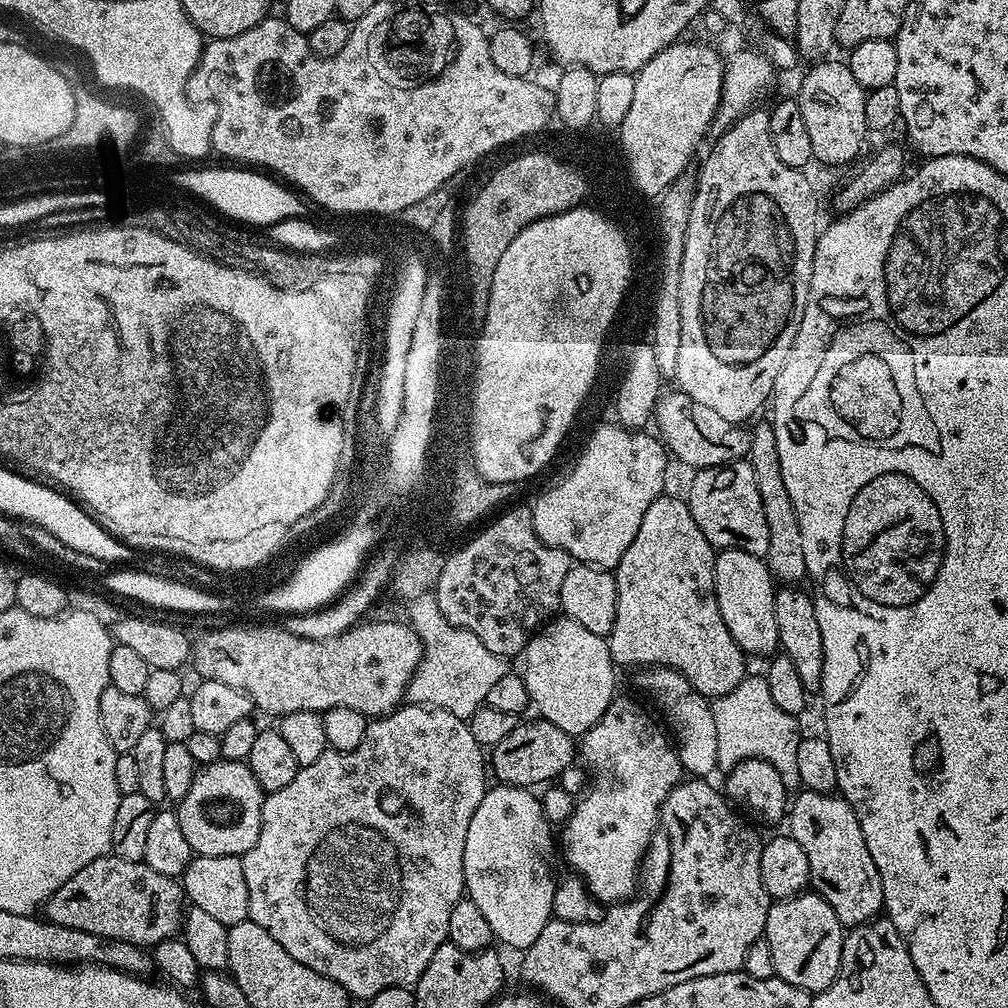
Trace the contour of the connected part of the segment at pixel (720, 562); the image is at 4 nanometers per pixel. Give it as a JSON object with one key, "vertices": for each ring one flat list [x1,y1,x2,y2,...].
{"vertices":[[726,548,716,553,714,562,714,586,718,598,718,610,722,610,722,622,730,630,730,638,749,657,768,658,780,648,778,618,774,618,774,602,778,591,772,571,761,557,746,554,746,550]]}

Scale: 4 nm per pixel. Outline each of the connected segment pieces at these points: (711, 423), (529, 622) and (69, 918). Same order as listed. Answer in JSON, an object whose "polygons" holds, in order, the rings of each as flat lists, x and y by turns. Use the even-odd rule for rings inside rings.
{"polygons":[[[679,390,665,391,657,400,654,424,660,427,659,435,667,451,691,470,733,464,735,460,745,459,752,441,749,429,744,424,728,422,722,418,722,414,702,406,702,402,694,402,694,398]],[[527,511,524,512,508,512,505,516,500,516,493,522,489,528,482,527,467,542,461,543,456,553,449,555,445,564,441,568,441,572,437,576,437,582,434,587,434,595,438,602,438,608,442,610,442,614,456,628,465,628,470,630,478,638,478,642,482,642,482,646,486,646,486,650,490,650,494,654,505,658,519,657,523,653,534,632,537,631,549,618,557,615,560,606,560,595,562,594,562,582,566,579,566,574,573,566,572,557,568,556,562,550,554,546,546,546,546,542,542,542,538,538,538,534,532,525,531,515]],[[111,854,94,858,90,866,82,866,74,878,62,882,56,893,42,905,43,915,56,924,74,930,86,930,86,934,94,934,98,938,137,944,145,950,175,937,181,931,185,911,186,897,177,877,158,874,158,870,150,870,150,866,143,860,127,860]]]}

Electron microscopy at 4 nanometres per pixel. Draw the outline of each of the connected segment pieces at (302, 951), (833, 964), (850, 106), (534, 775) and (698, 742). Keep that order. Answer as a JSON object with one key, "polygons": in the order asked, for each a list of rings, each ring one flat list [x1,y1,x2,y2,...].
{"polygons":[[[401,703,389,716,369,719,366,735,354,750,349,752,324,752,322,758,310,762,310,766,300,768,294,779,282,790,274,790,264,797,262,806,262,826,258,830,258,842,242,858,242,874,246,874,248,891,248,919,252,920,286,954,298,958,302,966,318,970,326,978,338,982,347,990,349,997,356,996,361,1002,367,1002,387,988,407,988,419,985,434,950,448,939,450,930,450,913,454,906,465,895,464,886,464,851,466,834,470,830,470,818,482,802,486,791,485,749,470,734,468,720,450,714,450,710,431,708,429,704]],[[805,890,798,896,789,896,786,900,776,900,769,907,763,939,770,942,770,950,774,953,776,976,790,982,790,986,798,986,803,992,815,994,826,990,834,982,842,958,845,935,845,925,840,923,838,914,834,914,834,910,830,910,830,902,826,902,814,890]],[[824,58,811,65,809,72,800,80,800,93,794,96,798,110,802,110,802,119,806,131,810,133,810,150,813,161,821,160,824,164,848,164,860,152,864,139,870,136,866,126,866,98,868,92,858,86,854,74,850,74,847,63,843,59]],[[535,718,530,722,521,721,502,742,493,745,490,752,490,772,502,784,513,784,515,788,531,789,532,784,547,785,555,776,563,774,576,759,578,746,575,739,560,730,550,721]],[[648,666,637,671,635,676,637,686,660,707,660,712,664,715,663,723,670,729,675,747,680,753,681,769,696,778,711,777,711,772,717,771,718,729,714,727,709,697,696,691,677,668]]]}

